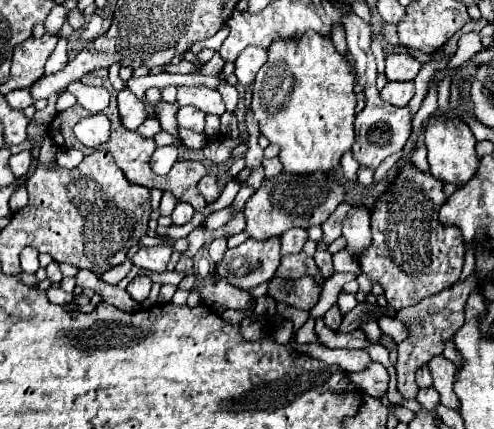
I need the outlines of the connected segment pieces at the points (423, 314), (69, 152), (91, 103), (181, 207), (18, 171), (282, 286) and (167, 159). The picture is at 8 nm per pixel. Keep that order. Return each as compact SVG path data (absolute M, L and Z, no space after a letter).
M475 273L465 279L459 281L455 285L451 285L447 289L447 293L437 293L431 295L429 299L425 299L423 303L417 303L415 307L407 307L407 309L399 309L397 311L397 319L401 323L405 323L405 327L409 329L409 339L405 339L403 343L397 345L397 389L405 399L415 399L419 387L415 383L415 371L417 367L421 367L423 363L429 363L435 355L441 355L443 351L443 341L451 339L451 333L455 333L455 329L463 323L463 305L471 293L471 289L475 289Z
M59 149L57 165L61 167L77 167L83 161L83 153L79 149Z
M75 81L71 87L67 87L67 91L73 93L77 103L93 114L100 113L109 105L110 95L103 87L87 86L81 81Z
M177 203L177 207L171 213L171 219L175 225L185 225L193 217L195 209L189 203Z
M23 151L23 153L17 153L17 155L13 155L13 157L9 159L9 167L11 167L13 175L15 175L15 177L21 177L21 175L25 175L25 173L29 171L31 159L33 159L31 151Z
M303 275L299 279L287 279L287 281L271 279L269 295L271 297L275 295L275 301L283 301L283 303L289 303L291 307L311 311L319 301L321 285L309 275Z
M157 147L151 157L151 169L157 175L165 175L177 161L177 147Z

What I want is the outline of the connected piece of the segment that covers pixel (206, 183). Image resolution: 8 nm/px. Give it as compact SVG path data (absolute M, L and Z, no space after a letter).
M215 173L205 175L203 181L199 181L199 191L201 191L201 195L207 199L207 203L217 201L217 197L221 195L221 187L219 187L217 175L215 175Z

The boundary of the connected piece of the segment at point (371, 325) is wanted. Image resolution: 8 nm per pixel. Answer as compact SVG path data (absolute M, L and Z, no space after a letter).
M376 321L367 322L363 325L363 331L371 343L381 343L381 329Z

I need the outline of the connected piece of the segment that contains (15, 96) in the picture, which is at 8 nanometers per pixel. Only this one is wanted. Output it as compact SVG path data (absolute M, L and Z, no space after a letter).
M25 87L25 89L15 89L15 91L11 91L11 93L7 93L7 103L13 107L13 109L25 109L25 107L29 107L33 101L31 101L33 97L31 97L31 89L29 87Z

